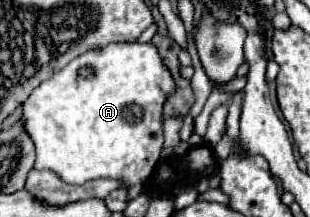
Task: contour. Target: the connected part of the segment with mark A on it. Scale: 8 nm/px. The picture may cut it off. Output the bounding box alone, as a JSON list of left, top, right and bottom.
[21,43,173,187]

